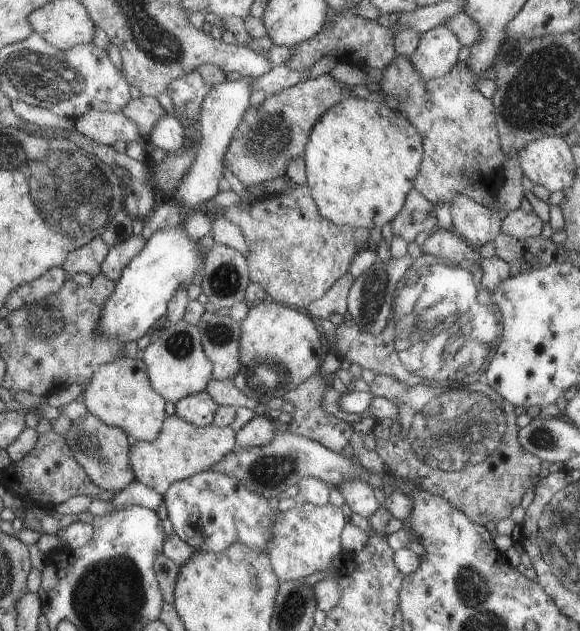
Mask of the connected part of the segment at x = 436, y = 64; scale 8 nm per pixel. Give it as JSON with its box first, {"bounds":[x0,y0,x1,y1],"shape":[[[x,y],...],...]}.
{"bounds":[410,24,461,79],"shape":[[[439,24],[420,36],[410,62],[423,79],[443,77],[457,65],[461,47],[458,35]]]}

